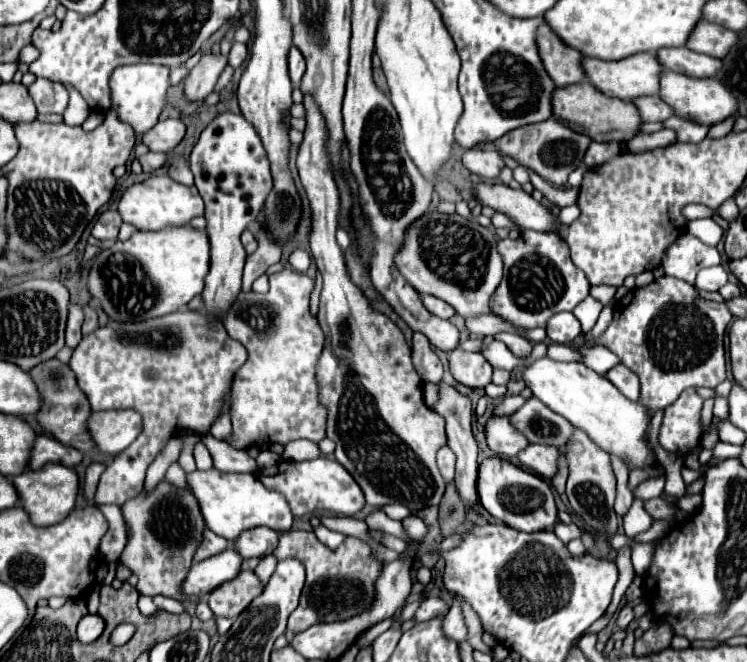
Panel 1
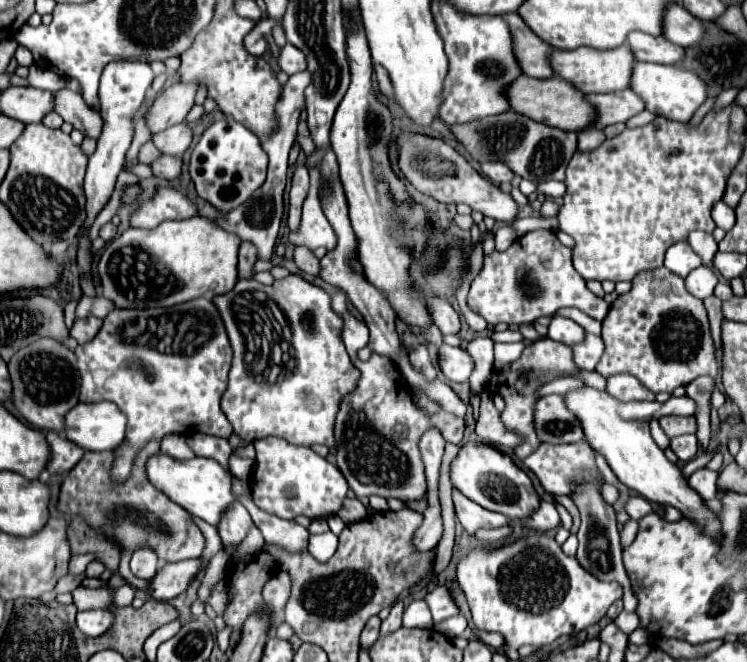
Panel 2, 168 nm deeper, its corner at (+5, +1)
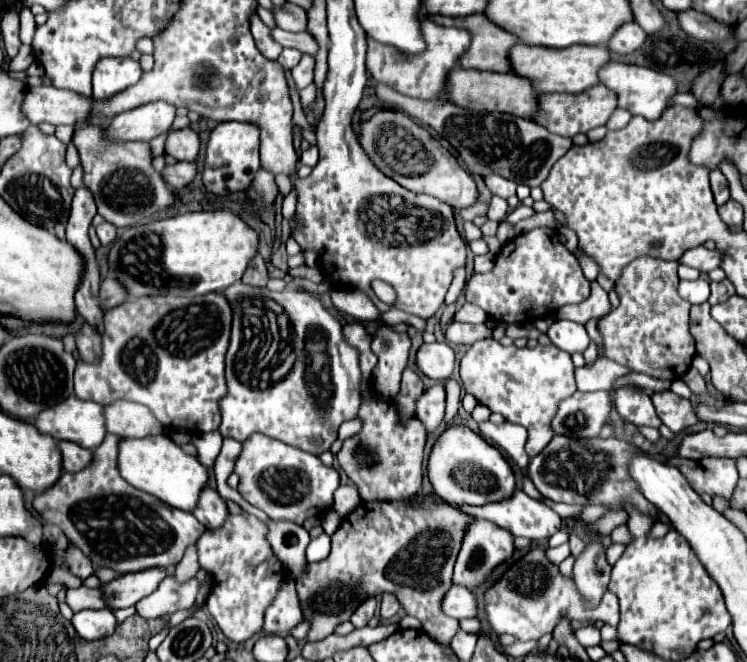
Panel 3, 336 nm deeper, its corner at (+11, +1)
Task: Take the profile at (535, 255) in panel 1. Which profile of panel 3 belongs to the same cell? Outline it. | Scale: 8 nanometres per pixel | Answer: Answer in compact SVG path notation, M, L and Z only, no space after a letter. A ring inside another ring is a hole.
M535 227L507 241L495 257L495 267L485 275L473 275L465 287L465 299L479 305L487 317L499 323L531 323L567 303L581 303L587 297L589 281L577 259L559 241L559 233L551 227Z

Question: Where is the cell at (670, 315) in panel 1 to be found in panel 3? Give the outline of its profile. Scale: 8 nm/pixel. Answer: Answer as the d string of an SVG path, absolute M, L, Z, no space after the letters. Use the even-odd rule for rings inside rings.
M637 257L615 281L619 307L599 323L605 355L635 373L645 373L657 379L681 379L695 355L689 325L689 301L677 293L677 261L661 261L653 257Z

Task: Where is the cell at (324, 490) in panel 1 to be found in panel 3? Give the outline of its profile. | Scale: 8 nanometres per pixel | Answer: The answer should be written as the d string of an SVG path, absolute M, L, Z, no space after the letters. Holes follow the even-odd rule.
M261 433L249 435L241 445L243 445L243 449L241 449L241 453L235 461L233 471L241 479L239 481L239 493L247 503L265 511L275 521L291 521L291 523L297 523L297 525L303 525L305 519L315 517L315 515L319 515L323 511L329 511L333 507L333 493L339 487L339 473L337 473L337 469L323 465L317 455L305 453L297 447L285 445L283 441L265 437Z

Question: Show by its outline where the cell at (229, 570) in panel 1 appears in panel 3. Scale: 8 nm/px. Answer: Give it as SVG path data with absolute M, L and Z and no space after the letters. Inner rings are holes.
M145 569L137 573L127 573L121 575L109 583L101 583L101 593L105 599L105 605L115 611L123 607L135 605L139 599L147 597L157 589L161 583L161 577L165 577L165 569Z

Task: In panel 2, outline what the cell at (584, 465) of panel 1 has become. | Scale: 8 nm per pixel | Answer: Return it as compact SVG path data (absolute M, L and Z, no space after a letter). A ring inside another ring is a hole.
M581 469L577 473L577 481L571 493L573 503L577 505L579 513L581 513L581 527L577 531L577 539L579 539L579 549L577 549L577 561L595 577L603 579L603 581L617 581L623 587L623 608L626 611L634 612L638 605L638 600L631 588L630 580L625 573L623 561L621 561L621 543L619 543L619 531L617 531L617 515L613 505L609 505L603 495L601 489L605 485L605 479L601 477L601 473L593 475L587 469Z

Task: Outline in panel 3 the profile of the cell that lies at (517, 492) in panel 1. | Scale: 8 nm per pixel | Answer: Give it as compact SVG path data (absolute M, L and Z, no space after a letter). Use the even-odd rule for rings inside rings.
M449 425L437 437L429 455L427 477L433 491L453 505L487 505L503 501L515 491L515 475L505 457L465 425Z

